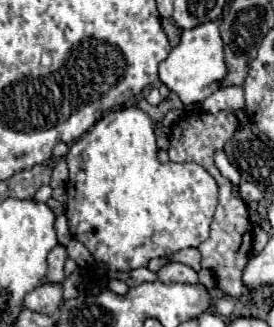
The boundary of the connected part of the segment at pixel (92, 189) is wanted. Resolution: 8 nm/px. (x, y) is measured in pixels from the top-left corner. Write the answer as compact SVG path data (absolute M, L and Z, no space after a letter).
M122 107L118 111L110 111L106 113L88 133L84 133L78 141L72 143L68 155L66 155L66 163L68 163L68 169L70 169L70 179L66 183L66 217L68 217L68 227L70 227L70 233L76 241L80 241L94 257L96 261L96 267L92 271L92 277L94 279L110 279L108 277L108 269L110 271L124 271L124 273L130 273L138 267L146 267L150 259L154 257L166 257L166 255L172 255L180 249L186 249L186 247L198 247L200 243L204 243L210 235L210 223L212 223L212 215L214 215L214 209L216 209L216 203L218 203L218 185L214 181L214 177L204 169L200 167L198 163L160 163L158 157L156 157L156 137L154 137L154 123L152 119L140 111L138 107Z

